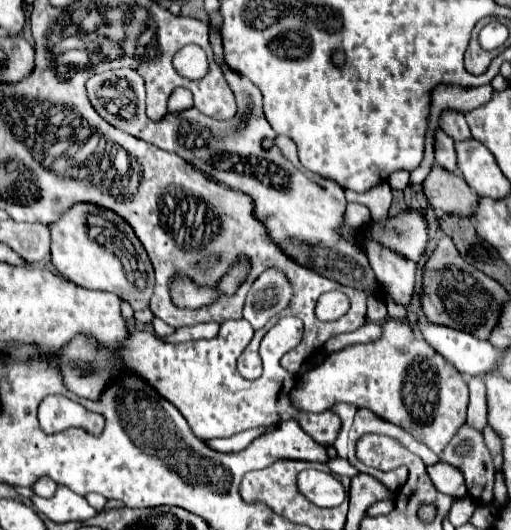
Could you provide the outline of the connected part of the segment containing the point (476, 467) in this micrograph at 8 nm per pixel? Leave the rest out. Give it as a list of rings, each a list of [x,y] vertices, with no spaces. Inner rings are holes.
[[[462,425],[462,429],[454,435],[450,445],[444,449],[440,461],[446,461],[458,467],[464,473],[468,495],[476,499],[476,503],[486,505],[492,501],[492,487],[494,487],[494,465],[490,451],[484,445],[482,433],[476,429]],[[462,441],[468,441],[472,449],[466,455],[454,455],[454,447]]]

